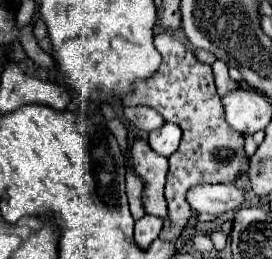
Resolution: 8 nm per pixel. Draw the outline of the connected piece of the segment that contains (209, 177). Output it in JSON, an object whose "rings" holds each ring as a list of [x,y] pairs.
{"rings":[[[170,33],[156,35],[154,45],[162,55],[160,69],[152,79],[134,83],[134,91],[126,95],[122,103],[152,107],[164,117],[164,121],[176,123],[182,129],[182,145],[168,157],[170,171],[166,177],[166,203],[170,227],[164,227],[160,233],[162,239],[174,241],[192,216],[192,210],[184,199],[188,187],[196,183],[234,183],[240,175],[248,173],[248,155],[244,153],[244,137],[224,119],[224,107],[216,93],[212,67],[200,63],[194,51]]]}

